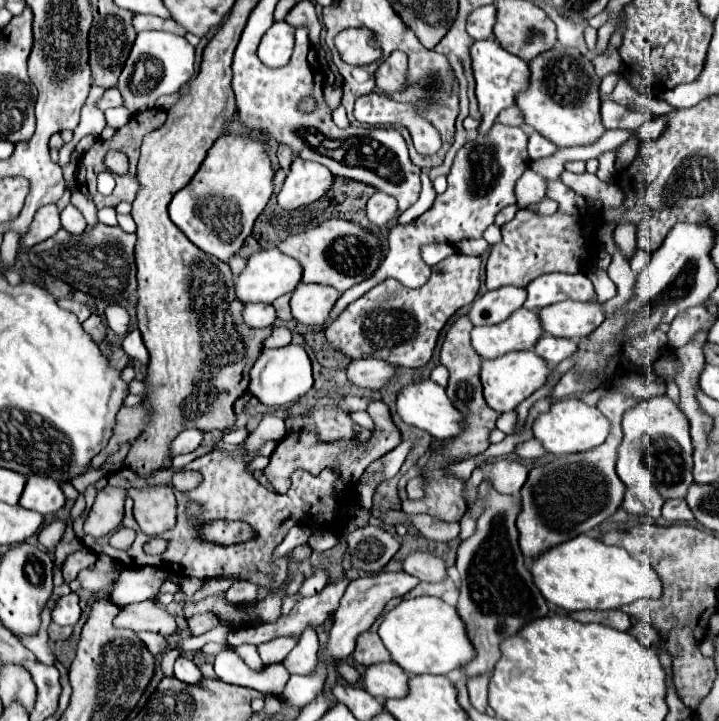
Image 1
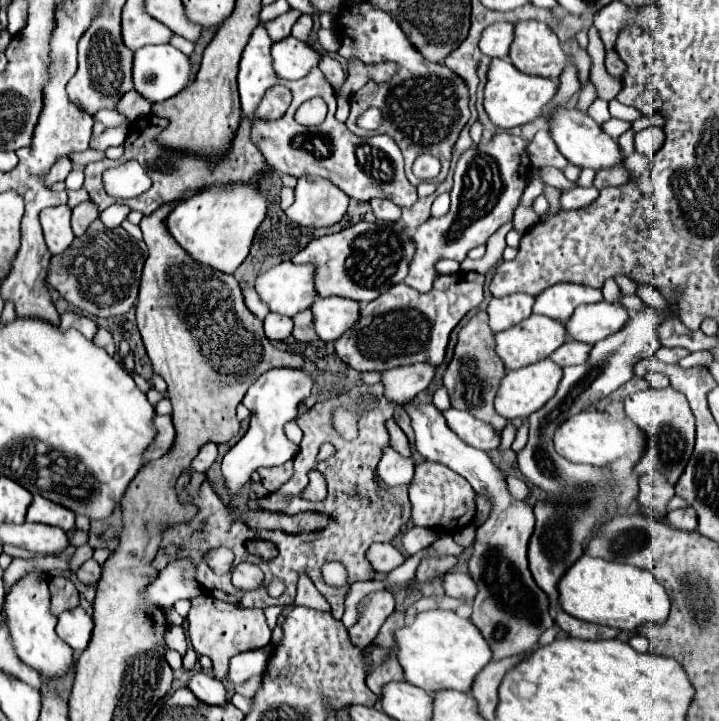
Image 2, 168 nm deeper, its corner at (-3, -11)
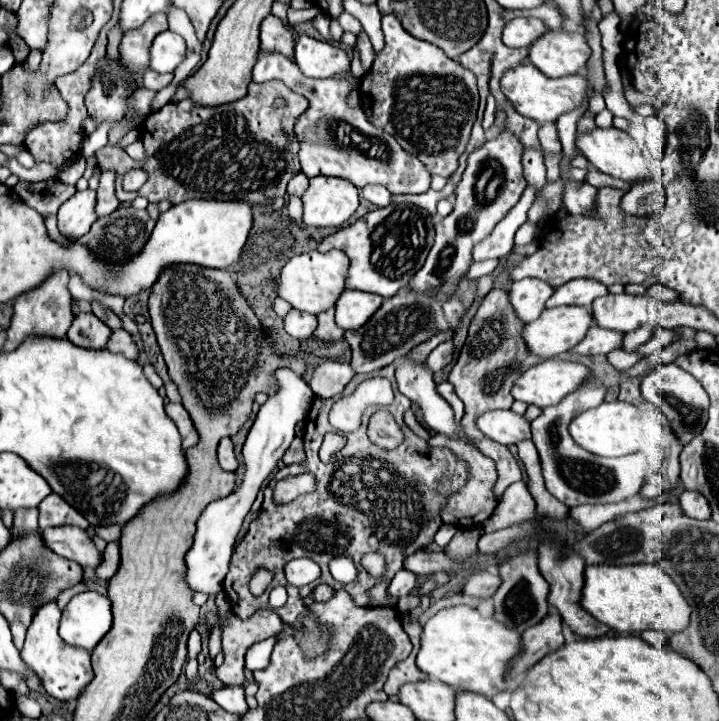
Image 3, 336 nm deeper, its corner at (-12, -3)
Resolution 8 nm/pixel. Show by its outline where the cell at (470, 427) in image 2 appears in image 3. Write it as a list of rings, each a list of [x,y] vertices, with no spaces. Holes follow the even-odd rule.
[[[486,411],[476,419],[476,427],[502,445],[530,439],[530,423],[514,411]]]

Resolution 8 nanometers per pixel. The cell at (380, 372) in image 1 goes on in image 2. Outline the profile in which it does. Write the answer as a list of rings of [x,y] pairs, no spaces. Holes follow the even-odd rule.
[[[415,363],[407,367],[389,369],[383,373],[385,395],[395,399],[399,405],[411,401],[417,393],[421,393],[433,379],[435,367],[431,363]]]

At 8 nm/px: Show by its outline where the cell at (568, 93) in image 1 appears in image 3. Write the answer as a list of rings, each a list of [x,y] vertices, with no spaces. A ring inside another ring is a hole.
[[[596,127],[592,131],[586,131],[586,133],[578,133],[576,135],[576,147],[578,151],[596,167],[600,169],[602,173],[606,175],[612,175],[612,177],[618,177],[618,179],[624,179],[628,183],[632,181],[638,181],[638,179],[646,179],[650,175],[648,171],[648,163],[642,155],[642,151],[638,149],[636,141],[622,129],[616,129],[616,127]]]

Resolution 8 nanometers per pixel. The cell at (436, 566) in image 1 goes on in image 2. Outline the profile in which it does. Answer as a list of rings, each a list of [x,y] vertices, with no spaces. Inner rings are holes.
[[[459,571],[447,573],[443,577],[443,587],[449,597],[455,597],[461,601],[473,601],[477,595],[477,585],[469,573],[459,573]]]

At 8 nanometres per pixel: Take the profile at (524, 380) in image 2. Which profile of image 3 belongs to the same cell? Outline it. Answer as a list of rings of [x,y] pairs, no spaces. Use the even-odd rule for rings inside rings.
[[[548,359],[530,367],[516,379],[512,397],[536,407],[556,405],[562,397],[578,389],[586,381],[588,373],[590,369],[576,361]]]

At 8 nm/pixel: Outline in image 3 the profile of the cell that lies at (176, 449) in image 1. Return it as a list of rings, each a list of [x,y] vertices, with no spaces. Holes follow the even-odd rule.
[[[224,437],[218,445],[218,463],[224,471],[236,471],[238,467],[238,461],[234,457],[234,447],[232,447],[232,441],[230,437]]]

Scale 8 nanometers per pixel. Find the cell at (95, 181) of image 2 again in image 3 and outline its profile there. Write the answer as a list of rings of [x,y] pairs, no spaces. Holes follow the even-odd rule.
[[[266,81],[266,83],[250,83],[248,95],[240,101],[228,103],[224,107],[194,107],[192,101],[172,101],[164,105],[160,111],[150,113],[150,117],[144,121],[144,129],[140,135],[140,141],[146,149],[146,159],[136,163],[124,151],[118,147],[102,147],[96,151],[98,169],[112,169],[116,173],[116,197],[120,203],[130,203],[134,199],[134,193],[122,191],[122,175],[126,167],[154,167],[154,177],[150,177],[150,183],[142,185],[138,195],[146,197],[150,203],[158,203],[168,199],[172,205],[188,201],[188,199],[218,199],[218,201],[248,201],[248,203],[266,203],[270,201],[274,209],[284,205],[284,193],[286,185],[292,175],[300,171],[298,163],[298,141],[294,139],[292,127],[300,113],[304,113],[308,107],[308,101],[294,93],[286,83],[280,81]],[[276,99],[284,99],[284,107],[276,107]]]

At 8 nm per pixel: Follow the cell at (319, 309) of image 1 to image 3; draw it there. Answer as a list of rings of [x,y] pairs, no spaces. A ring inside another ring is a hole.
[[[344,289],[336,301],[336,325],[346,329],[360,329],[372,313],[382,305],[382,297],[356,289]]]

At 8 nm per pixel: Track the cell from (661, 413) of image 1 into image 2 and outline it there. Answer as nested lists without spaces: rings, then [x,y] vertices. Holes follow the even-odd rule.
[[[649,387],[625,399],[625,413],[633,423],[637,423],[649,435],[649,449],[637,463],[635,473],[643,475],[651,469],[659,469],[667,475],[671,483],[677,483],[695,445],[695,417],[691,415],[685,395],[673,387],[663,387],[663,389]]]

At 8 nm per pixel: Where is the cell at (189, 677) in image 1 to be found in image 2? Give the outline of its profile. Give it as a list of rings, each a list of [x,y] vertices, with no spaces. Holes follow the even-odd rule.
[[[203,673],[193,675],[193,679],[189,681],[189,689],[195,693],[195,697],[201,703],[207,703],[207,705],[223,705],[227,701],[227,691],[223,683]]]

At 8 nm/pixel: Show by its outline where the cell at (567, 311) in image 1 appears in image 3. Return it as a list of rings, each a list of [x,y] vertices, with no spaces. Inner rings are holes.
[[[604,295],[592,303],[592,319],[598,327],[628,333],[648,321],[648,301],[642,295]]]

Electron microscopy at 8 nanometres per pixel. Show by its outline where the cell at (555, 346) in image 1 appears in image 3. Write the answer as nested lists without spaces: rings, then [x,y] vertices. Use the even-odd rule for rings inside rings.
[[[592,325],[588,329],[586,337],[570,351],[578,353],[578,355],[606,355],[606,353],[614,351],[620,343],[622,343],[622,333]]]

